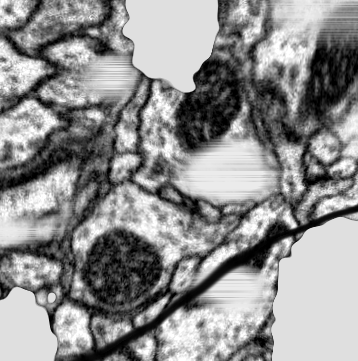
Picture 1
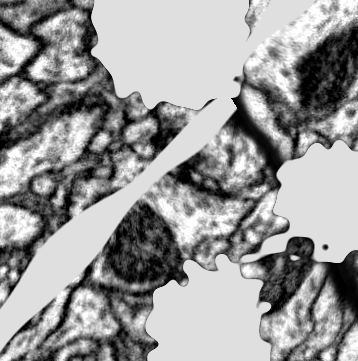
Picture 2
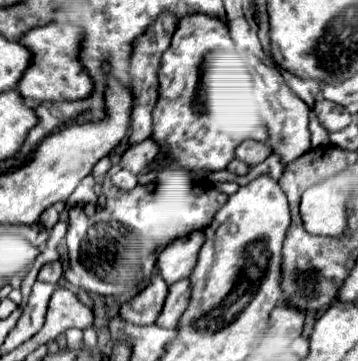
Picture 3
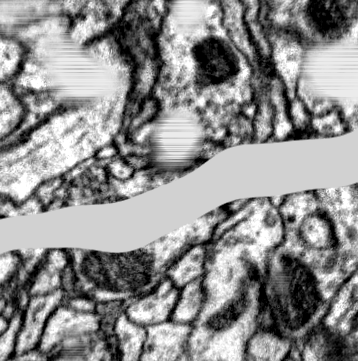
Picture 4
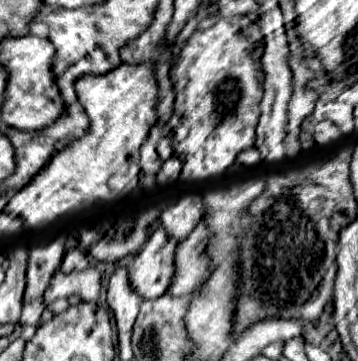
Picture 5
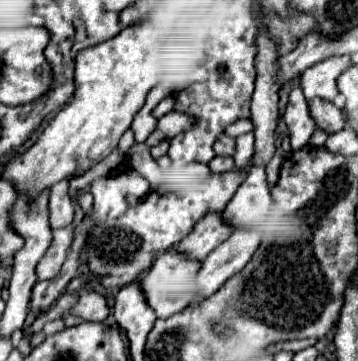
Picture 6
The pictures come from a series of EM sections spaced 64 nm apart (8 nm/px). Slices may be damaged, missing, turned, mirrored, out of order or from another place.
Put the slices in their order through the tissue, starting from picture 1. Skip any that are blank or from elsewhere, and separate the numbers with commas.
1, 2, 3, 4, 5, 6

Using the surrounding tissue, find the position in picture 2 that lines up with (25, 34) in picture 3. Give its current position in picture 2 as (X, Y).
(24, 27)

